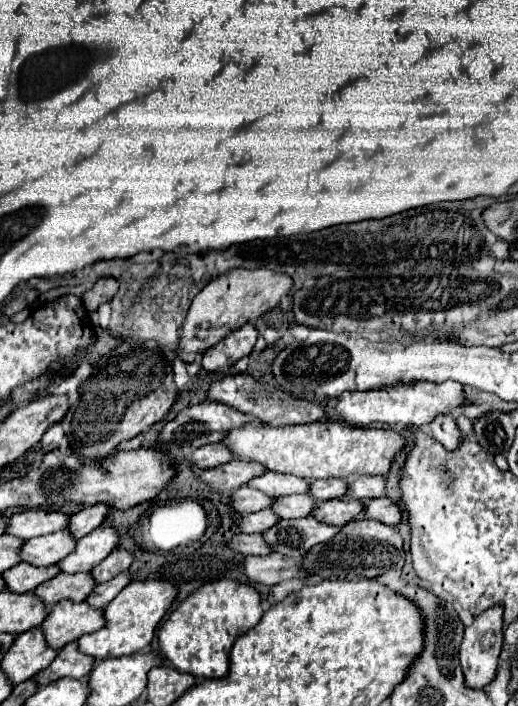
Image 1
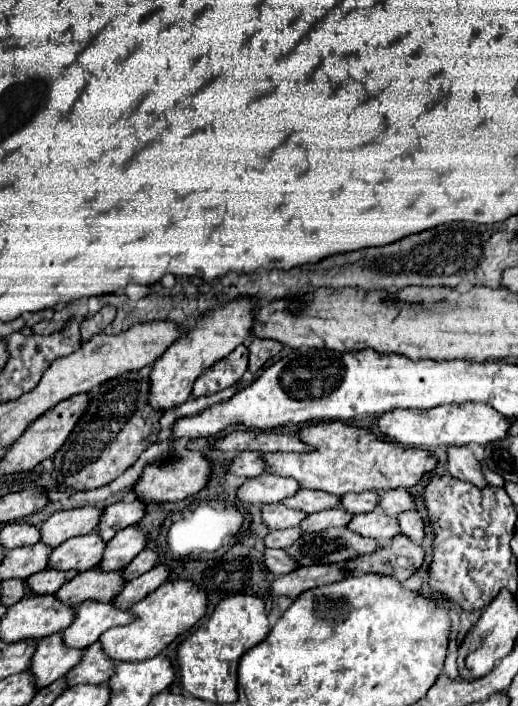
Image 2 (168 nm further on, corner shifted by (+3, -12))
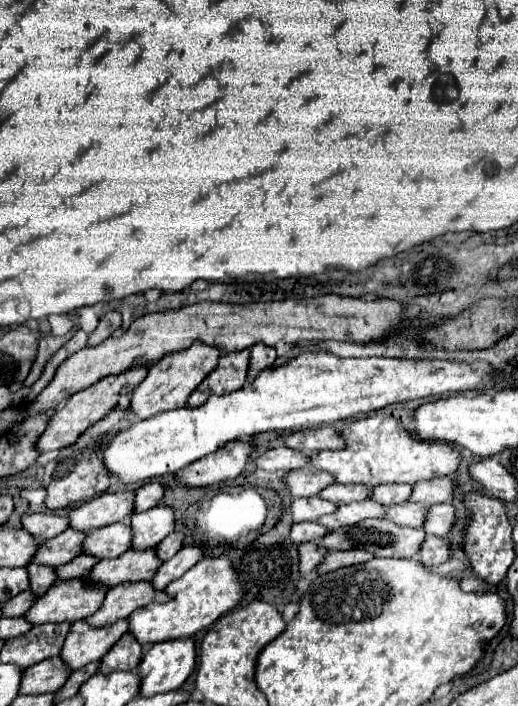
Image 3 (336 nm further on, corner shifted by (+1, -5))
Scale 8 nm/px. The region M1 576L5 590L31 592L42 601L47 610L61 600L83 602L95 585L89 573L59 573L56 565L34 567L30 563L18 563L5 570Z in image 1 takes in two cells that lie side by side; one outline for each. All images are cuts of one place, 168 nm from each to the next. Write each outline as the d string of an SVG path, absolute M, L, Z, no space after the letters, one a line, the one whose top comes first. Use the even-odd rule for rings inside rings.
M18 563L1 574L5 590L15 593L31 592L46 580L51 580L59 573L56 565L34 567L30 563Z
M56 573L54 578L42 582L31 593L39 598L48 610L61 600L83 602L91 594L94 585L89 573Z

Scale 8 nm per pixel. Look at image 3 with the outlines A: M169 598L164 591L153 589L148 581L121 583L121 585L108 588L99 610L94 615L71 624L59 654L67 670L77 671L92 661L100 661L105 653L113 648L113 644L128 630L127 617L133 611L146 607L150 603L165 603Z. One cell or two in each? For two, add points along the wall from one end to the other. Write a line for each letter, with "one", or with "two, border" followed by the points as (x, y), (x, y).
A: two, border (126, 618), (121, 618), (101, 627), (93, 626), (83, 620)

